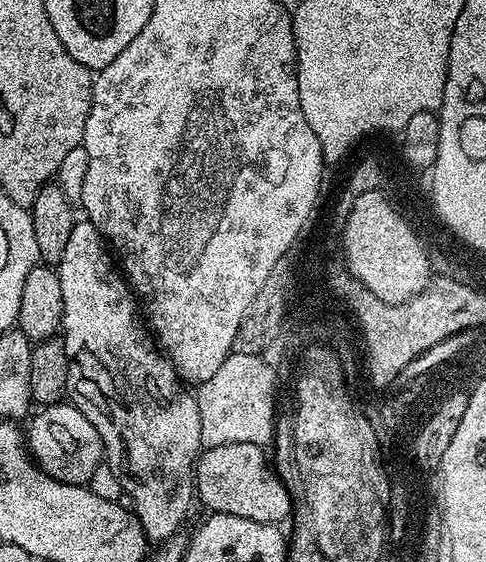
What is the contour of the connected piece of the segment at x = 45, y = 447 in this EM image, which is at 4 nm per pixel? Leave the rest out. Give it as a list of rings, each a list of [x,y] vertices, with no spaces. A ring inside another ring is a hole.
[[[69,402],[46,405],[25,430],[25,444],[32,460],[47,476],[67,485],[90,483],[93,470],[102,465],[105,449],[96,427]]]

